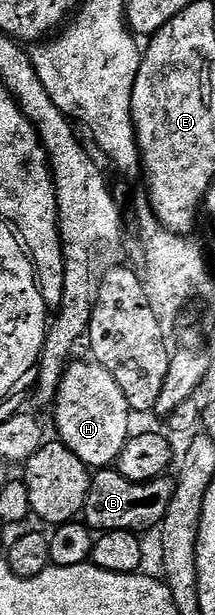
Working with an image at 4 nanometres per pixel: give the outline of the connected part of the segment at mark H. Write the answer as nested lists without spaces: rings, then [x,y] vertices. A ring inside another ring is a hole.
[[[96,362],[89,364],[70,363],[65,371],[65,376],[61,380],[58,388],[55,407],[51,415],[57,419],[57,432],[60,443],[66,444],[73,453],[84,462],[86,468],[90,470],[108,469],[121,455],[123,446],[129,441],[131,429],[129,429],[129,416],[131,409],[123,390],[119,390],[119,382],[105,367]]]

